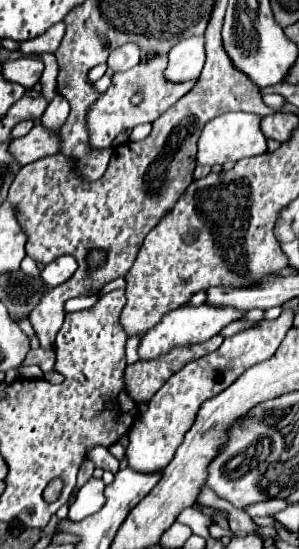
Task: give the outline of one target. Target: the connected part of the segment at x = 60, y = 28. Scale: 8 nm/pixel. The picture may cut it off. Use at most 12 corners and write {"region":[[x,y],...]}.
{"region":[[53,25],[35,39],[21,41],[25,55],[55,53],[65,25]]}

